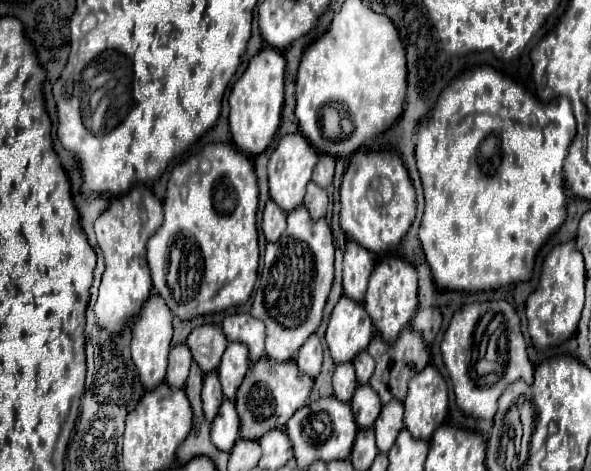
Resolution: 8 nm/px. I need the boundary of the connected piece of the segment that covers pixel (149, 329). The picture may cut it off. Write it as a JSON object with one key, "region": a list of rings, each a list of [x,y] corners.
{"region":[[[152,292],[150,298],[146,300],[144,308],[136,314],[136,320],[132,324],[132,342],[130,342],[132,360],[138,368],[144,388],[154,388],[156,384],[164,382],[170,342],[172,342],[172,312],[164,304],[164,300],[160,300],[160,296],[156,292]]]}

